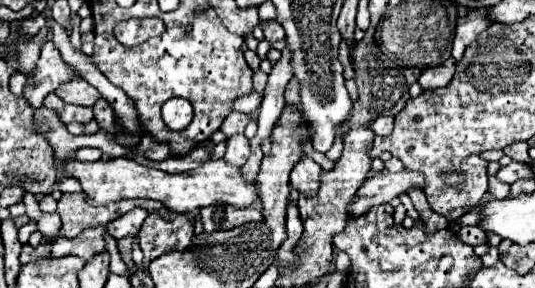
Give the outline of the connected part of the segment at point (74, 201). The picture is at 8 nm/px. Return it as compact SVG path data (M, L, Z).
M82 192L76 194L64 194L58 202L58 214L62 216L62 228L54 238L44 238L46 244L50 244L56 238L74 238L84 228L94 226L106 226L110 220L116 220L116 216L122 216L126 210L132 210L132 200L122 200L116 204L106 206L93 206L84 200Z

